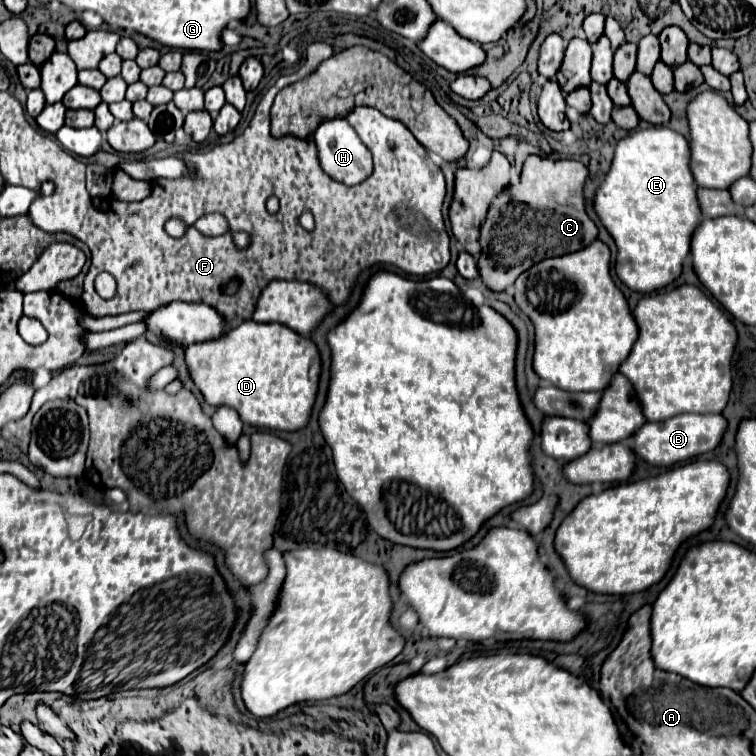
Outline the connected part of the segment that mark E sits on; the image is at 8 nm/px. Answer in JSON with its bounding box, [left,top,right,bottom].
[594,126,702,292]

